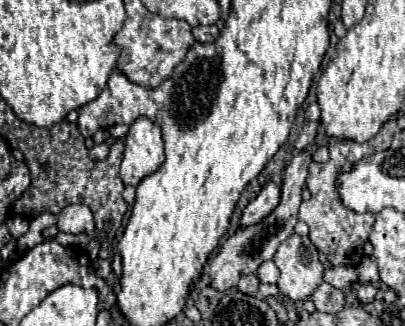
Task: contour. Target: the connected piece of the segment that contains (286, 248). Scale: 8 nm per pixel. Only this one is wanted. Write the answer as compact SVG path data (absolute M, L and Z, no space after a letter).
M292 234L278 246L274 262L280 270L278 290L294 302L308 300L324 282L324 266L310 238L302 240L298 234Z

